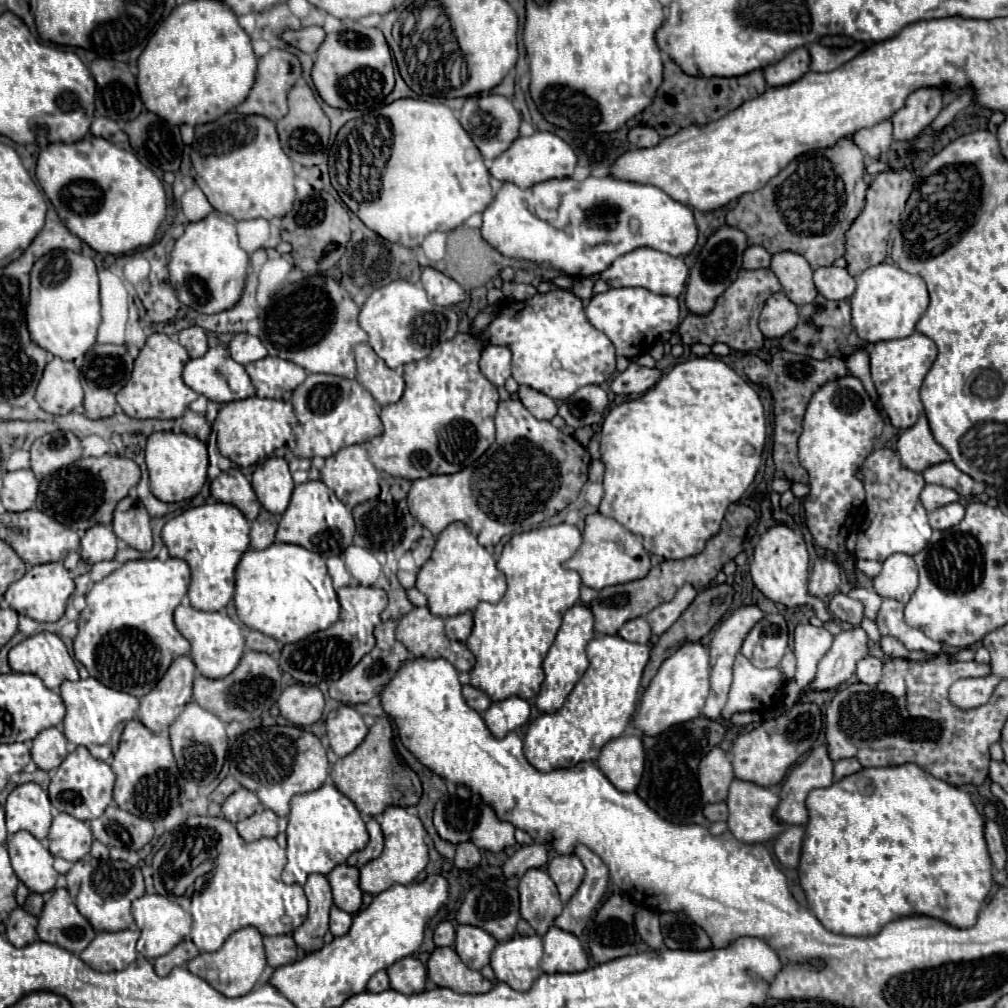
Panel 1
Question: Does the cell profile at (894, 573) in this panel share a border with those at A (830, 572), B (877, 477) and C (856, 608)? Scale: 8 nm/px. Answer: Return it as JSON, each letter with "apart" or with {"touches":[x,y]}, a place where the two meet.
{"A":"apart","B":{"touches":[897,552]},"C":"apart"}

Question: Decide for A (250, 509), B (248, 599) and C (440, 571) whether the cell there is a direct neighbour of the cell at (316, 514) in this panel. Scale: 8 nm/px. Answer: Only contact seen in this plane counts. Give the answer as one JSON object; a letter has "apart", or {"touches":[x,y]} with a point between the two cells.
{"A":"apart","B":{"touches":[303,547]},"C":"apart"}

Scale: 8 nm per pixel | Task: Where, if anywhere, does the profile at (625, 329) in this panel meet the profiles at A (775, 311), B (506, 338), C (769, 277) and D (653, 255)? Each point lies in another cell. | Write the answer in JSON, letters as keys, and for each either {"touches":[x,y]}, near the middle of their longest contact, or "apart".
{"A":"apart","B":{"touches":[599,330]},"C":{"touches":[679,323]},"D":{"touches":[648,290]}}

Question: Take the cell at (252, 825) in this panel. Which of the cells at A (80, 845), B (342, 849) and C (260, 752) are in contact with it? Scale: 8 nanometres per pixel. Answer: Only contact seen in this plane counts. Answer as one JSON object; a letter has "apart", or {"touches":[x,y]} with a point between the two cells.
{"A":"apart","B":{"touches":[287,825]},"C":{"touches":[275,812]}}

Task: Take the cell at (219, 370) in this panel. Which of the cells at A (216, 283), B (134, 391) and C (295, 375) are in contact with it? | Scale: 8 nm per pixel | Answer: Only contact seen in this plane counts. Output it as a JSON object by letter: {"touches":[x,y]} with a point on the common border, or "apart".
{"A":"apart","B":{"touches":[184,381]},"C":{"touches":[251,382]}}

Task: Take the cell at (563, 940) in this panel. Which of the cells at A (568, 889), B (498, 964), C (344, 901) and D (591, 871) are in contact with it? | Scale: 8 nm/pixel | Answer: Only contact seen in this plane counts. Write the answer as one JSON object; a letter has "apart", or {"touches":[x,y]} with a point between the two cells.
{"A":"apart","B":{"touches":[542,954]},"C":"apart","D":{"touches":[566,930]}}

